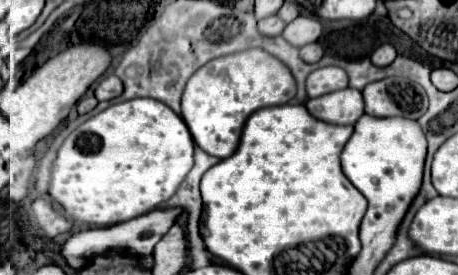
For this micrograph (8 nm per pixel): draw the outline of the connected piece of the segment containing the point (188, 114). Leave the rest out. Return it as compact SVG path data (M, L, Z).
M261 48L247 52L221 56L201 66L189 78L181 98L181 116L195 144L217 158L229 158L235 152L243 124L255 110L287 104L295 96L295 80L283 62Z

